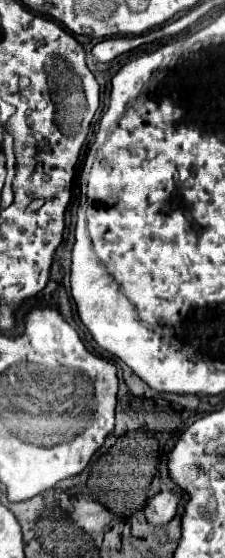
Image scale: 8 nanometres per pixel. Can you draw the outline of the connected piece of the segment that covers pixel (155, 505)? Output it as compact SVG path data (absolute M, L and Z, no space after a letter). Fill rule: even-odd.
M161 491L157 493L145 507L145 519L155 525L155 527L161 527L161 525L167 525L175 511L177 511L177 503L179 503L179 493L173 493L173 491Z

